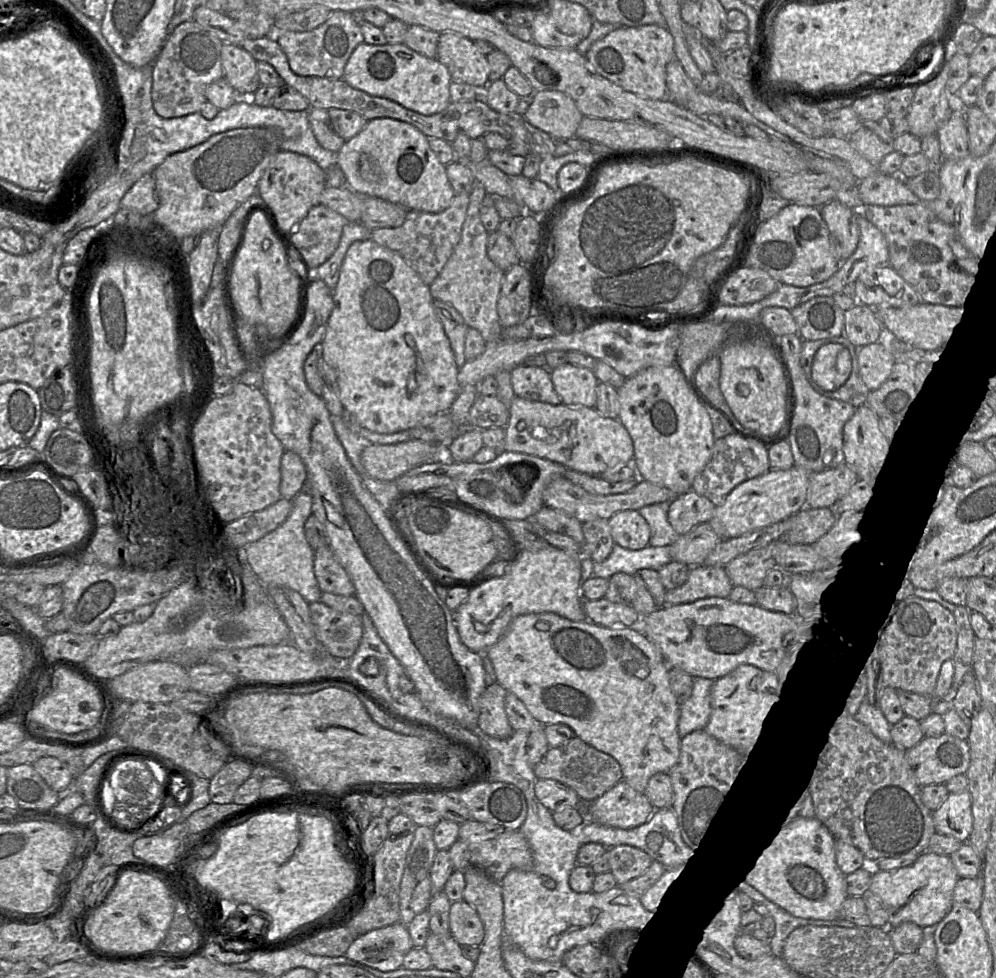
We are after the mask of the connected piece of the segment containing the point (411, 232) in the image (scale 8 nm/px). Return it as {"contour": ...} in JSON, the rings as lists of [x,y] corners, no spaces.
{"contour":[[[470,193],[454,196],[451,205],[441,213],[408,211],[405,222],[396,228],[378,228],[371,231],[371,239],[381,246],[398,252],[430,286],[440,274],[459,243],[466,218]]]}

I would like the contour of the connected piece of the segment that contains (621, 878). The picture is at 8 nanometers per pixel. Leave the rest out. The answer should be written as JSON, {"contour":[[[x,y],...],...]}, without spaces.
{"contour":[[[621,844],[609,848],[610,871],[618,885],[642,875],[652,861],[647,852],[632,845]]]}

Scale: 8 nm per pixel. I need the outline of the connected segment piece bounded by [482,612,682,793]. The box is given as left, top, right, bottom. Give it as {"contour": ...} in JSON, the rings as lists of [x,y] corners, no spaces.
{"contour":[[[554,613],[526,614],[516,617],[508,626],[501,638],[482,655],[489,658],[499,685],[507,692],[514,694],[523,702],[534,719],[543,726],[565,724],[569,726],[575,736],[595,749],[612,756],[622,770],[622,780],[638,792],[645,792],[649,779],[658,772],[669,772],[677,763],[681,751],[681,736],[678,732],[680,702],[674,694],[669,672],[669,665],[659,648],[641,631],[628,627],[603,627],[589,620],[573,622]]]}

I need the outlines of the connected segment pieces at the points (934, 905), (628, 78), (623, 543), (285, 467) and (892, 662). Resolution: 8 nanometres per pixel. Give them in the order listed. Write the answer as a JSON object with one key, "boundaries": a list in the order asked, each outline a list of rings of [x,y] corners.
{"boundaries":[[[[923,852],[909,866],[890,871],[873,869],[869,891],[880,898],[892,928],[912,922],[921,928],[935,927],[953,907],[953,891],[960,877],[949,856]]],[[[665,26],[618,27],[596,41],[585,54],[594,73],[639,97],[663,100],[668,95],[666,66],[675,58],[674,40]]],[[[625,510],[609,519],[614,543],[629,550],[641,550],[649,545],[649,524],[637,510]]],[[[284,451],[280,463],[281,498],[292,500],[301,490],[306,478],[307,471],[301,457],[293,451]]],[[[919,598],[889,603],[887,617],[878,628],[874,645],[880,681],[895,690],[931,696],[943,662],[952,659],[957,645],[953,613],[940,604]]]]}

